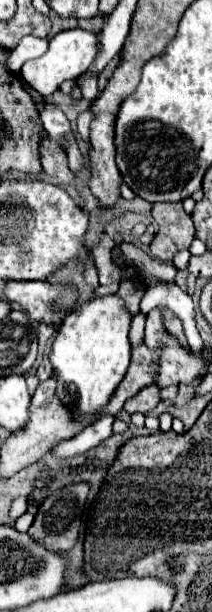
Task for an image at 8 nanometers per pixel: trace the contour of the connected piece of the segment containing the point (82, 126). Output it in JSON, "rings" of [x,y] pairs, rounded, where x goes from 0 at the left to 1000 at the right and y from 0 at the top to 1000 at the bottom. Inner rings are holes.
{"rings":[[[429,180],[382,183],[373,193],[363,193],[363,212],[373,212],[373,219],[382,219],[392,229],[420,229],[420,203],[429,203],[429,196],[439,196]]]}

